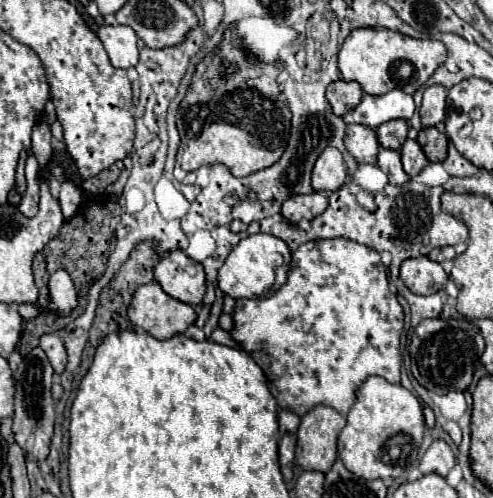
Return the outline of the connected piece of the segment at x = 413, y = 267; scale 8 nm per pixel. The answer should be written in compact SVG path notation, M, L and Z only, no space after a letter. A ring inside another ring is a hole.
M426 256L404 260L400 266L400 278L414 294L434 294L448 282L448 274L442 264L432 262Z

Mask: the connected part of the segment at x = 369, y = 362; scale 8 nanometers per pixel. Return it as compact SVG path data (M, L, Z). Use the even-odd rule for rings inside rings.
M346 238L302 244L292 252L286 284L270 298L236 300L232 320L232 340L264 370L270 392L280 408L298 416L304 416L318 404L332 406L346 416L356 402L356 390L368 376L382 376L390 384L400 384L400 336L404 312L396 296L388 290L388 270L382 264L380 254L370 246Z

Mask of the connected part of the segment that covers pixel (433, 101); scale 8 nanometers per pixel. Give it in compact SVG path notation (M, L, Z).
M432 84L424 90L424 100L420 108L422 126L436 126L446 118L446 88Z

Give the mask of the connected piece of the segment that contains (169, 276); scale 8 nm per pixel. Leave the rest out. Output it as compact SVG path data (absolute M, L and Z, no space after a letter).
M182 250L168 252L154 266L154 278L162 286L162 290L190 306L202 302L206 292L206 278L202 264L190 260Z

